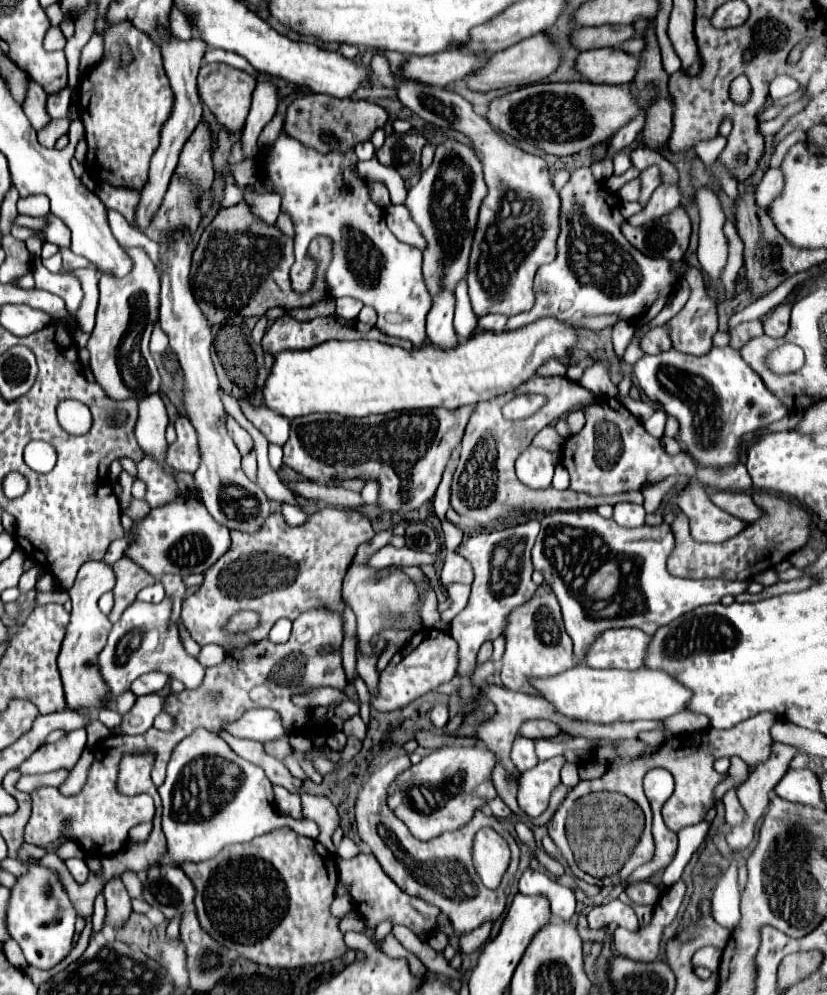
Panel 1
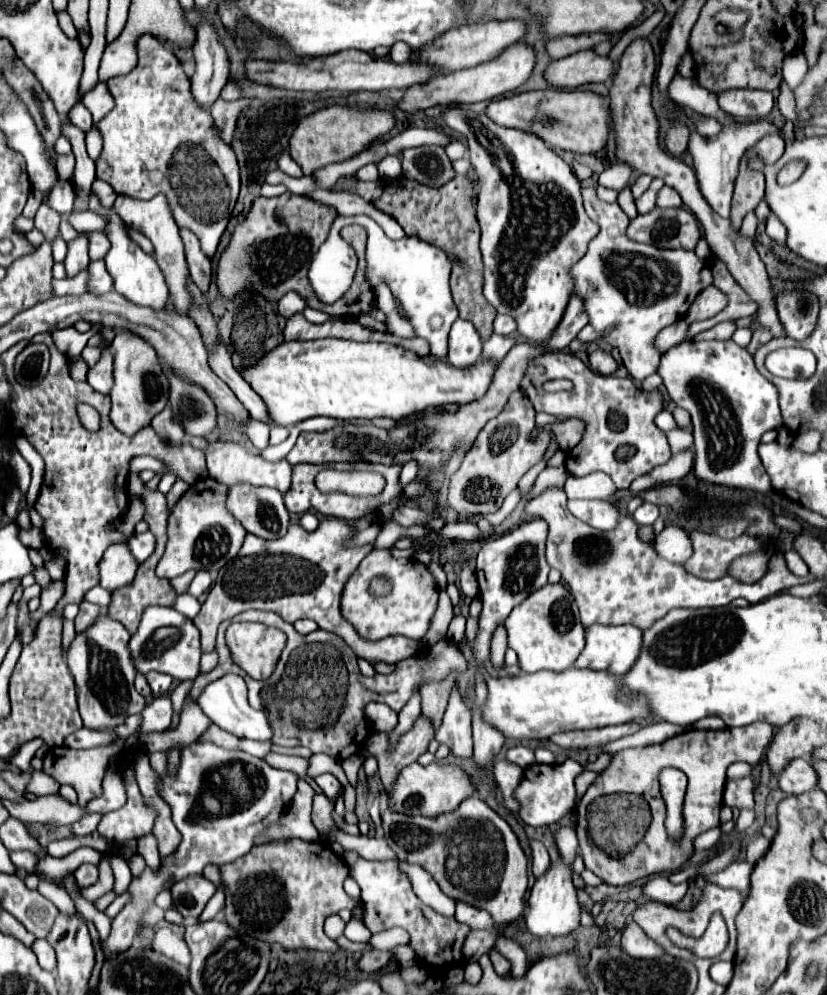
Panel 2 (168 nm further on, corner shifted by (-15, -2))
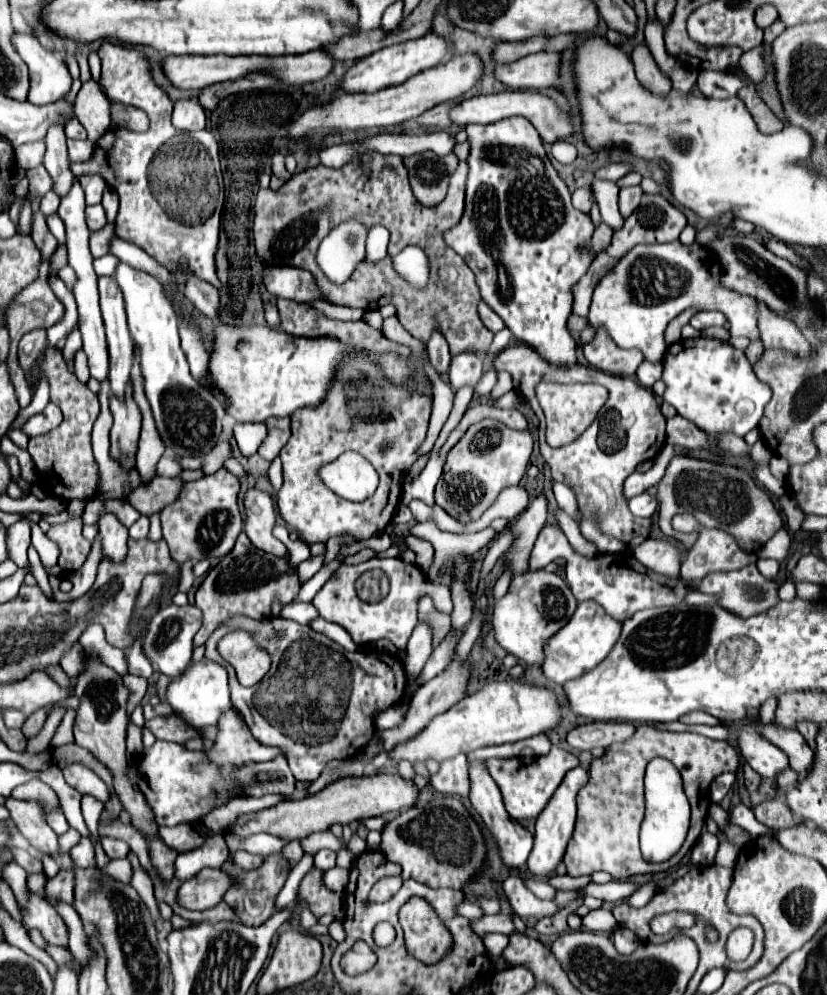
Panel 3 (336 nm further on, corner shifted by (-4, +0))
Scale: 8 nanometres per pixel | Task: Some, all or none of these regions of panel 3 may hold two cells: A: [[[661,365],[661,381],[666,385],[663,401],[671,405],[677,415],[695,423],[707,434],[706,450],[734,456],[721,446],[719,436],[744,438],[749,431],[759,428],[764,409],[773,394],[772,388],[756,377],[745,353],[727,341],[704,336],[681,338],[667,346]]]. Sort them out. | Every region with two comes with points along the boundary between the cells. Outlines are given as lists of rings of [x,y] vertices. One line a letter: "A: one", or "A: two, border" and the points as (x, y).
A: one

